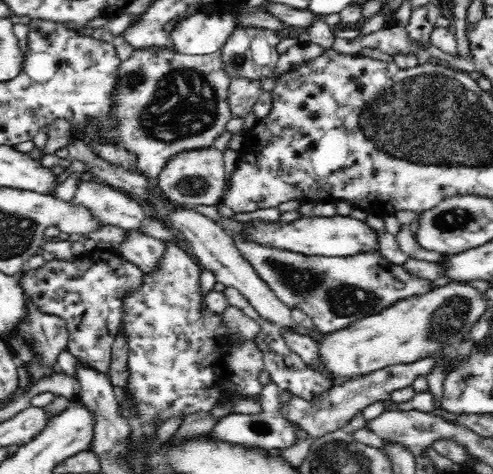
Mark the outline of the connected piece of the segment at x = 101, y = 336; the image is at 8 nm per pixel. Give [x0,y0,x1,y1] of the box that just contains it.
[20,250,144,374]

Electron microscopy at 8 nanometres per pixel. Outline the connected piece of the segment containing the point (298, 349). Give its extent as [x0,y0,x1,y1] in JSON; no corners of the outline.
[281,328,350,386]

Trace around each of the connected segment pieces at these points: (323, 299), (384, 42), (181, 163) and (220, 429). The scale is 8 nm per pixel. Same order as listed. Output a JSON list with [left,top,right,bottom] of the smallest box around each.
[[229,231,436,333],[332,26,427,62],[157,147,227,206],[206,379,297,452]]

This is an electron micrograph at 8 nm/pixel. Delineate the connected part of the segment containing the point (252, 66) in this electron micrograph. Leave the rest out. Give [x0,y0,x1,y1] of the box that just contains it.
[222,27,281,79]

